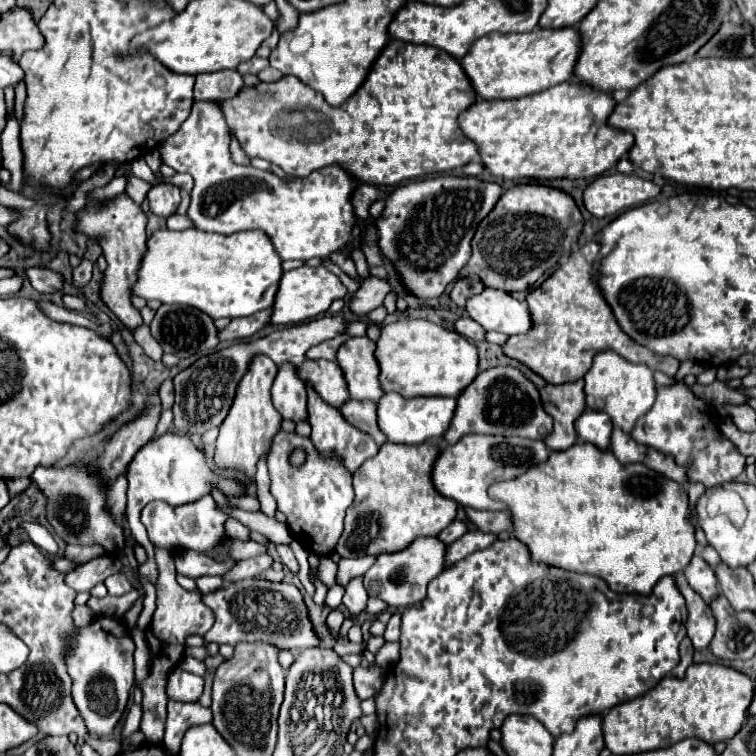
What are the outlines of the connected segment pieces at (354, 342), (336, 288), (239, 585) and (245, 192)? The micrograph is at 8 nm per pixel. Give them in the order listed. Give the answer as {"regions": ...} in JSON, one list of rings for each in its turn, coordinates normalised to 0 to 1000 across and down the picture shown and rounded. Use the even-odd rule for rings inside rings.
{"regions":[[[[468,444],[468,447],[460,447],[444,466],[444,479],[455,489],[460,519],[463,519],[463,526],[468,526],[468,529],[500,532],[503,524],[508,521],[500,508],[500,481],[495,474],[495,463],[497,463],[497,455],[489,447]]],[[[399,352],[392,357],[376,360],[376,365],[370,370],[368,389],[365,389],[360,429],[397,429],[402,423],[418,421],[421,415],[431,413],[442,397],[450,397],[458,389],[460,389],[460,384],[450,373],[450,368],[429,352],[421,352],[421,354]]],[[[323,765],[304,770],[296,778],[270,786],[270,799],[283,810],[283,828],[270,839],[272,849],[304,852],[317,849],[354,849],[368,860],[402,860],[421,854],[426,847],[418,839],[399,783],[389,772],[357,770],[352,765]]],[[[259,135],[254,140],[251,153],[238,167],[238,172],[222,185],[217,185],[209,198],[214,204],[217,217],[230,222],[233,228],[249,228],[257,235],[249,286],[254,288],[262,304],[288,307],[288,310],[310,310],[310,307],[339,304],[339,302],[349,304],[357,312],[373,344],[389,344],[389,341],[410,344],[415,339],[437,341],[442,333],[450,333],[463,320],[466,302],[471,299],[466,257],[474,246],[474,238],[447,217],[418,225],[405,235],[392,235],[392,233],[370,235],[357,225],[341,225],[333,220],[317,220],[307,214],[304,172],[294,146],[286,143],[283,135]]]]}

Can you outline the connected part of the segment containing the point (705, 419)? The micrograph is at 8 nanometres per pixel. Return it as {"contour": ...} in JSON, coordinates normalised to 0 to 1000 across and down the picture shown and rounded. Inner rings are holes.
{"contour":[[[902,503],[868,513],[868,532],[862,542],[841,558],[836,577],[844,587],[868,593],[876,601],[889,603],[894,614],[905,614],[905,619],[910,619],[910,635],[915,640],[926,638],[934,646],[968,638],[987,616],[987,603],[979,601],[979,595],[950,569],[944,537],[939,537],[931,526],[923,526]]]}

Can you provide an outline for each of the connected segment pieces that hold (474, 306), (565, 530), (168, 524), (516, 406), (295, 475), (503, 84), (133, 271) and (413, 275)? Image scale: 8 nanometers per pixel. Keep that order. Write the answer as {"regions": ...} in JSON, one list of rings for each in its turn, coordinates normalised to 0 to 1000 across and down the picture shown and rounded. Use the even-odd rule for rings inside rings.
{"regions":[[[[643,381],[638,389],[624,392],[616,402],[616,413],[643,437],[667,439],[672,444],[698,442],[706,431],[698,405],[667,384]]],[[[762,585],[751,595],[730,598],[722,611],[704,616],[685,632],[653,640],[646,653],[672,667],[680,685],[680,709],[698,722],[704,741],[791,762],[820,786],[860,786],[876,762],[905,757],[918,735],[918,677],[913,675],[907,646],[899,643],[852,614],[825,616],[807,595],[794,595],[780,585]]],[[[270,656],[259,664],[243,667],[243,669],[225,669],[220,664],[198,664],[188,672],[188,693],[196,701],[196,712],[204,722],[214,722],[222,730],[238,730],[238,728],[257,728],[265,733],[278,735],[280,730],[288,730],[294,722],[302,720],[302,706],[299,706],[299,688],[302,680],[294,677],[280,656]]],[[[653,484],[632,497],[614,513],[603,529],[603,545],[593,571],[590,587],[603,587],[616,574],[664,574],[690,579],[722,579],[730,569],[730,553],[722,548],[709,511],[677,484]]],[[[368,571],[360,582],[354,601],[354,622],[357,622],[357,653],[368,664],[368,675],[376,677],[381,698],[386,709],[410,730],[434,735],[442,730],[447,712],[452,706],[455,677],[468,661],[466,648],[466,627],[439,606],[426,606],[407,579],[394,574]],[[389,595],[405,598],[405,611],[399,616],[389,616],[384,603]]],[[[712,34],[696,45],[651,42],[646,48],[638,48],[635,56],[624,61],[624,69],[608,79],[608,85],[635,130],[669,132],[693,130],[754,106],[767,69],[770,48],[765,37],[749,34],[725,40]]],[[[167,257],[153,259],[143,267],[116,267],[111,278],[103,280],[103,304],[114,312],[127,312],[135,323],[138,341],[143,347],[143,354],[135,368],[132,378],[132,394],[138,402],[156,418],[156,423],[177,439],[183,431],[190,429],[185,410],[175,405],[175,378],[183,370],[183,357],[188,352],[188,341],[193,336],[193,286],[183,270],[177,270]],[[127,283],[135,283],[132,288]]],[[[585,230],[526,246],[511,262],[511,275],[503,291],[497,291],[503,307],[500,323],[505,336],[521,347],[532,373],[548,392],[566,397],[590,384],[622,344],[622,317],[630,299],[646,286],[661,259],[664,249],[656,241]]]]}

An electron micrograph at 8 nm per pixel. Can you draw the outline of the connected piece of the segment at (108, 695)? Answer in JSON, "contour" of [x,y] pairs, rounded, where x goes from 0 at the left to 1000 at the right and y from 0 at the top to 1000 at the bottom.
{"contour":[[[132,815],[116,828],[106,831],[106,841],[101,841],[101,857],[95,868],[90,868],[90,889],[95,889],[95,923],[106,937],[114,963],[127,974],[146,974],[153,958],[159,955],[172,910],[177,907],[177,849],[167,825],[156,817]]]}

